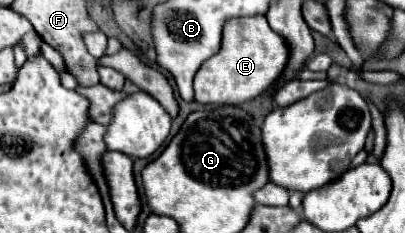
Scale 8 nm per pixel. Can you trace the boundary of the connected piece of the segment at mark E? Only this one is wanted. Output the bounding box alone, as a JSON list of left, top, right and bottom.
[195,16,289,104]

